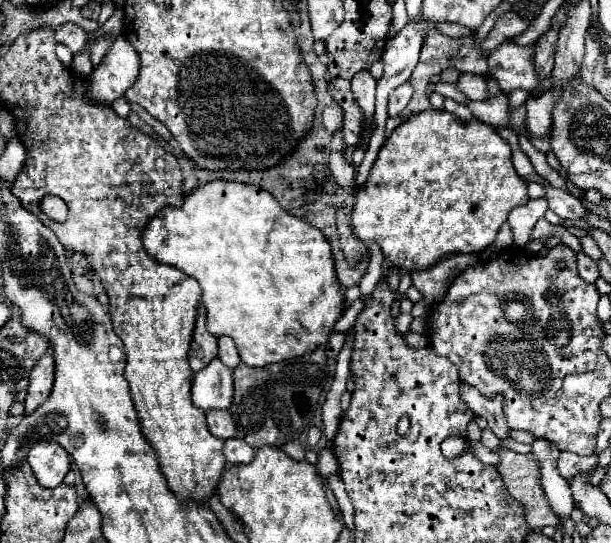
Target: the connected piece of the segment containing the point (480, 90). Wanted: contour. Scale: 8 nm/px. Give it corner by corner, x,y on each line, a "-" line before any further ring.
463,73
457,81
457,87
473,101
485,101
489,99
489,91
487,91
487,81
481,75
473,75
473,73

